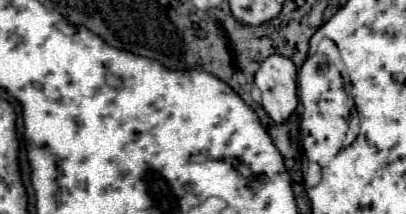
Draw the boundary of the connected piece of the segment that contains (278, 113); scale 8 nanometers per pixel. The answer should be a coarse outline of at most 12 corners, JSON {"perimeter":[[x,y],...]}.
{"perimeter":[[269,56],[255,74],[279,124],[297,108],[295,64]]}

